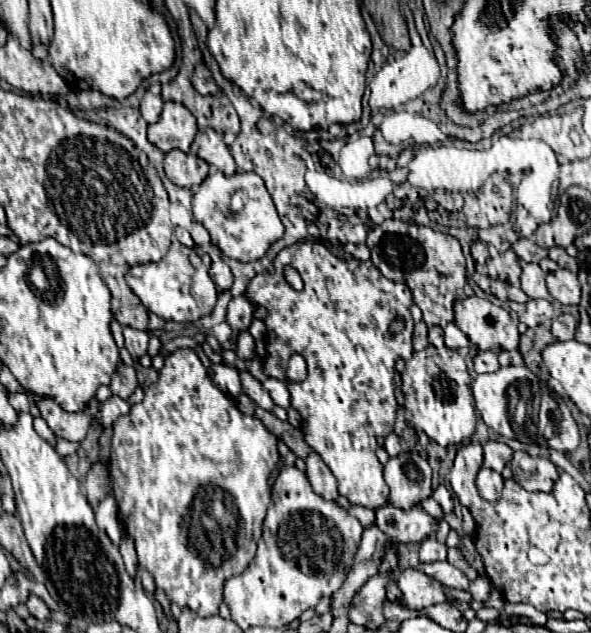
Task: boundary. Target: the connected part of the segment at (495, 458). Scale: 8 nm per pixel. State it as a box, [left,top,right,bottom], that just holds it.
[483,440,513,472]

